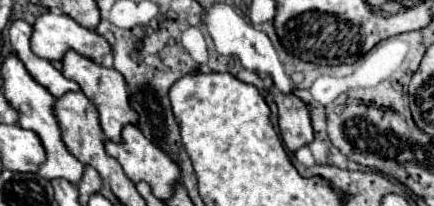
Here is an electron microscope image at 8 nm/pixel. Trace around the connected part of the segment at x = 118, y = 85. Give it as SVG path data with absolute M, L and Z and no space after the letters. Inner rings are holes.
M66 51L64 59L62 59L62 75L66 79L70 79L70 81L76 81L80 85L80 91L94 103L94 107L98 109L102 133L110 141L122 141L122 137L120 137L122 127L126 123L136 123L136 113L130 107L124 77L116 69L106 69L106 67L102 67L102 65L82 57L82 55L78 55L76 51Z

